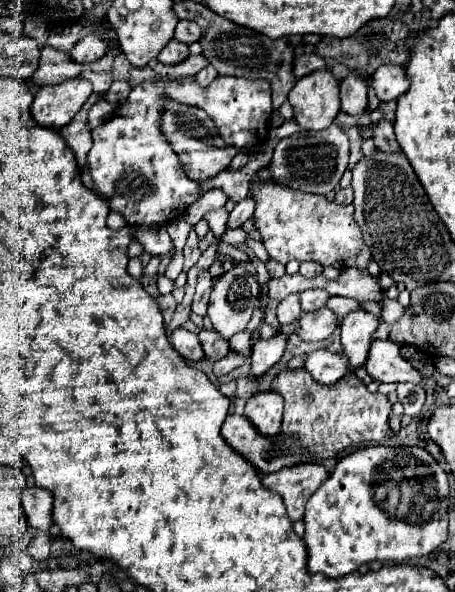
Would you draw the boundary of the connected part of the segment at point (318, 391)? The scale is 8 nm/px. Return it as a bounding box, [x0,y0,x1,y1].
[271,368,393,458]

